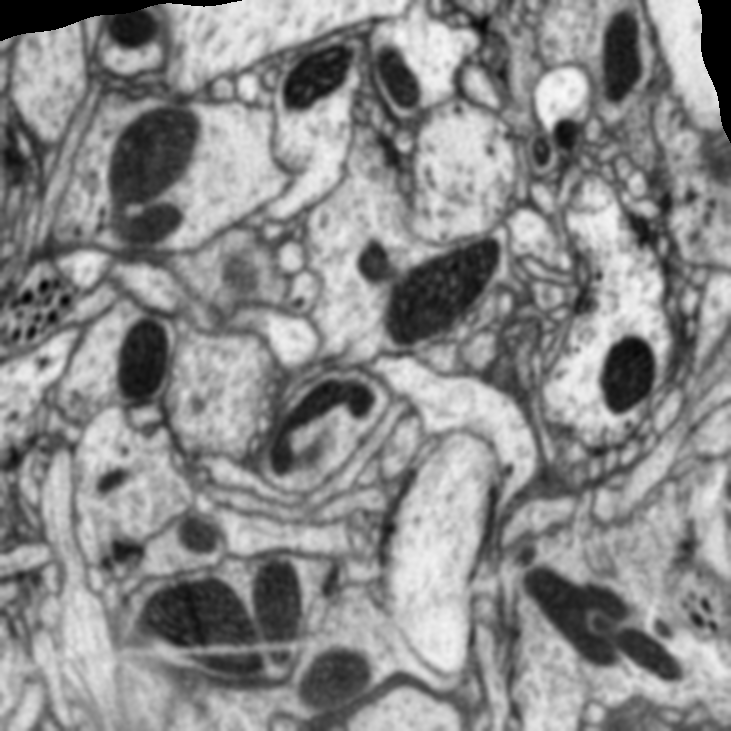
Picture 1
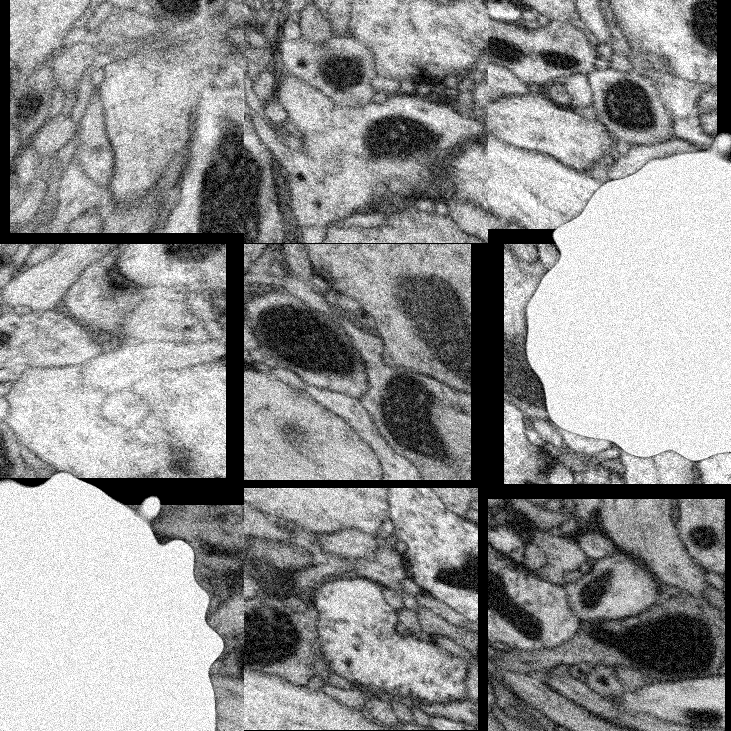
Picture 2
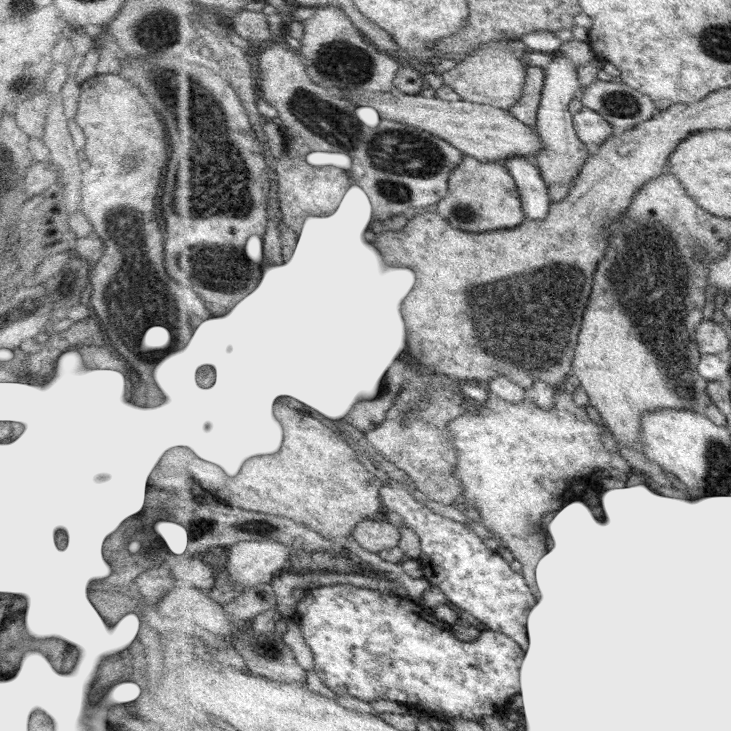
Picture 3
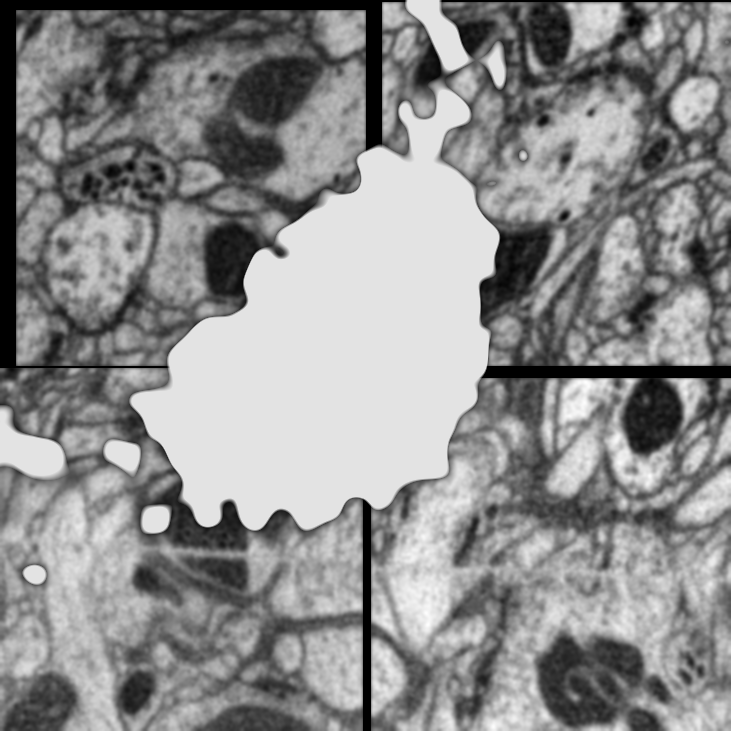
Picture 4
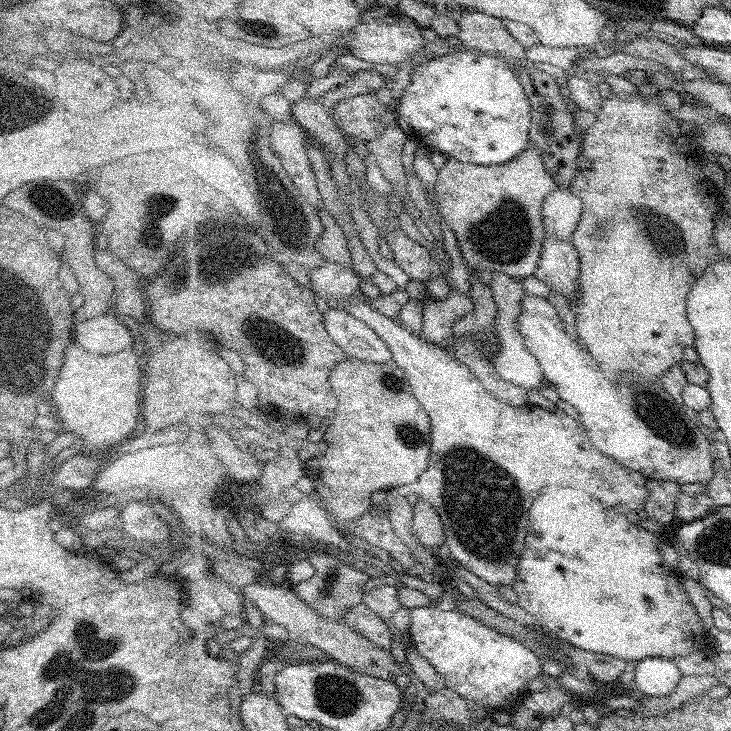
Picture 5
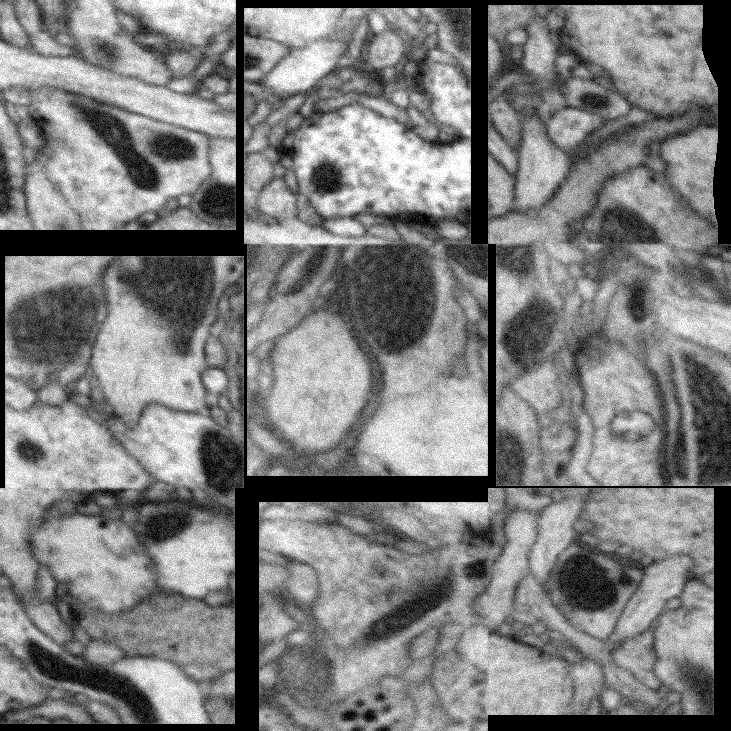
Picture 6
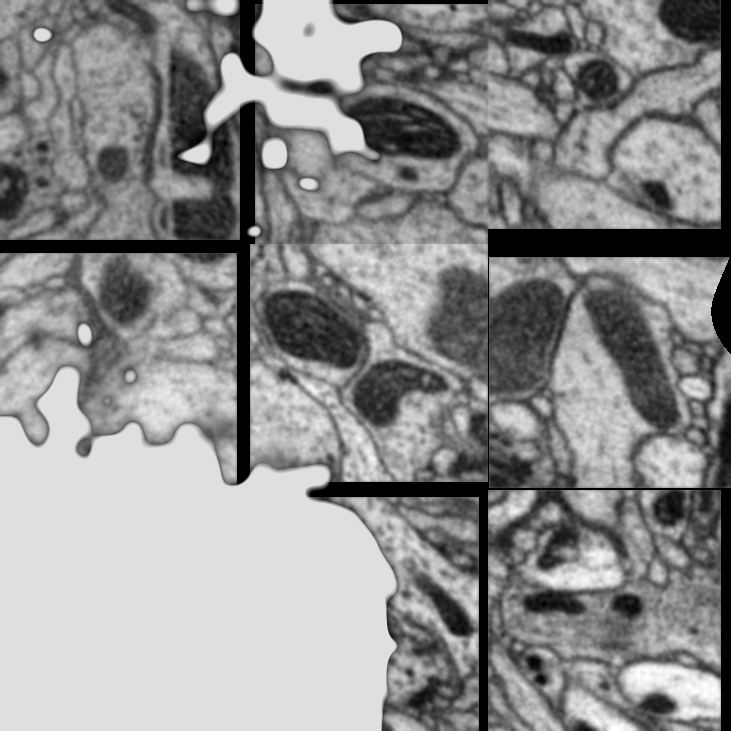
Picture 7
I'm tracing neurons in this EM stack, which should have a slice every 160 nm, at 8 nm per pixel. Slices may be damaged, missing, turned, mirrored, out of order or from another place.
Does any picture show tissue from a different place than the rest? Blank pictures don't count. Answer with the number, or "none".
none

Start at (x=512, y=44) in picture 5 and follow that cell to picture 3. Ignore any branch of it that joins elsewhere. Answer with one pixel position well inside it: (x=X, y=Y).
(x=495, y=76)

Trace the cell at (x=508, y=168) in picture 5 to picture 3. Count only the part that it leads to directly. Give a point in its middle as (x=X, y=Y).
(x=484, y=198)

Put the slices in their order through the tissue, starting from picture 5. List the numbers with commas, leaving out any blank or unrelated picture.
5, 4, 1, 6, 3, 7, 2

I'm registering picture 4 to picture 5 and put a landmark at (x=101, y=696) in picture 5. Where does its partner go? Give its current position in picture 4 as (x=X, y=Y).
(x=649, y=683)

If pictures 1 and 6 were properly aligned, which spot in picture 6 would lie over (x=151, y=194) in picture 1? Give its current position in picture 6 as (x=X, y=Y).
(x=600, y=239)

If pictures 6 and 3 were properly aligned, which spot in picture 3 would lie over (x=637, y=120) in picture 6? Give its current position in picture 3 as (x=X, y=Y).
(x=659, y=122)

